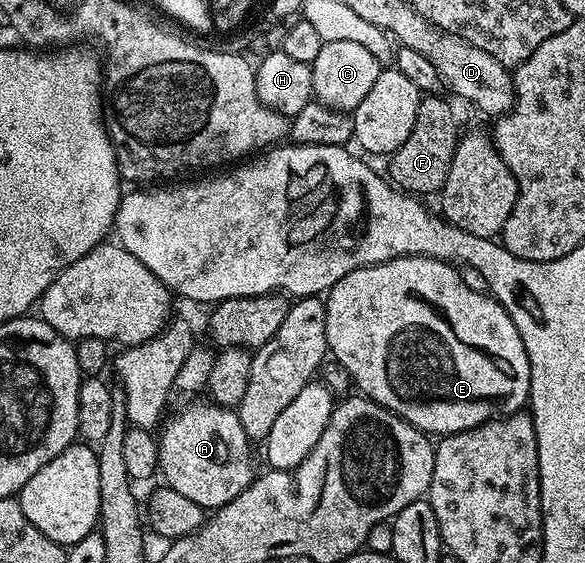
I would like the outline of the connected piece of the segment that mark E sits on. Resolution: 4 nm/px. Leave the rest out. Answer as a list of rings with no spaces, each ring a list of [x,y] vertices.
[[[400,256],[375,266],[367,266],[359,270],[351,270],[335,286],[330,288],[324,297],[325,313],[327,314],[327,346],[328,355],[341,363],[341,368],[357,383],[356,391],[362,396],[368,396],[375,403],[394,412],[419,431],[432,434],[434,437],[451,436],[454,432],[469,432],[505,416],[512,416],[528,405],[529,387],[531,386],[531,366],[527,358],[527,350],[523,346],[523,338],[519,338],[519,330],[515,330],[515,322],[503,310],[503,306],[492,296],[475,293],[464,285],[462,273],[454,265],[446,264],[443,260],[432,260],[430,256]]]

